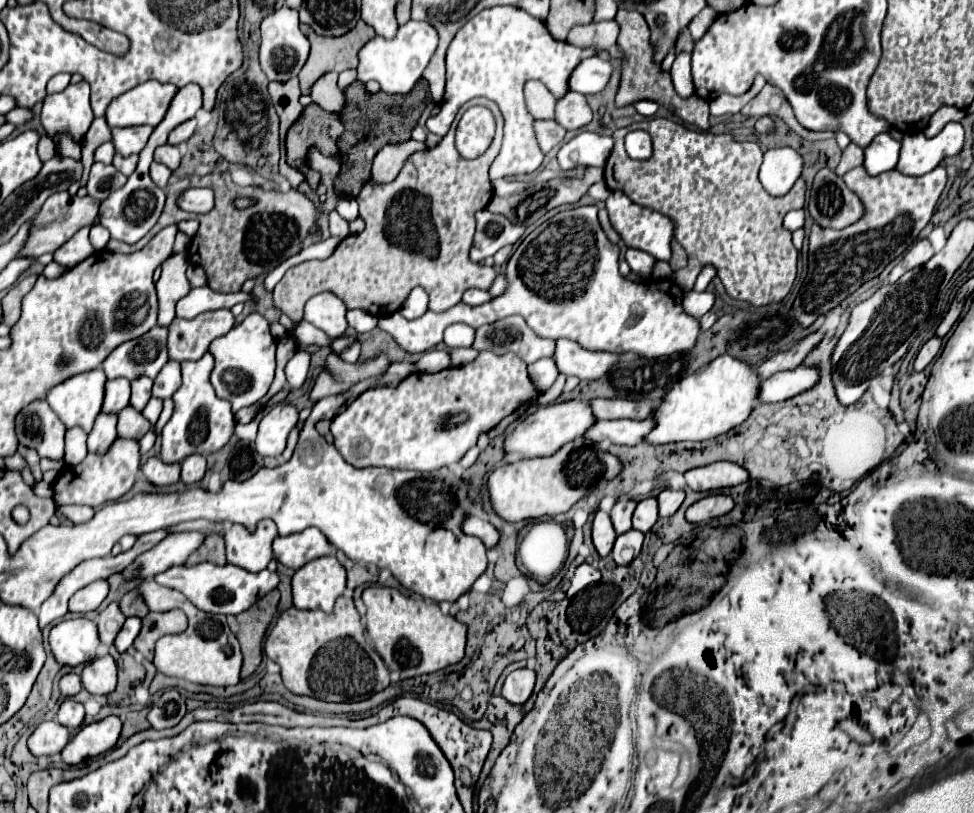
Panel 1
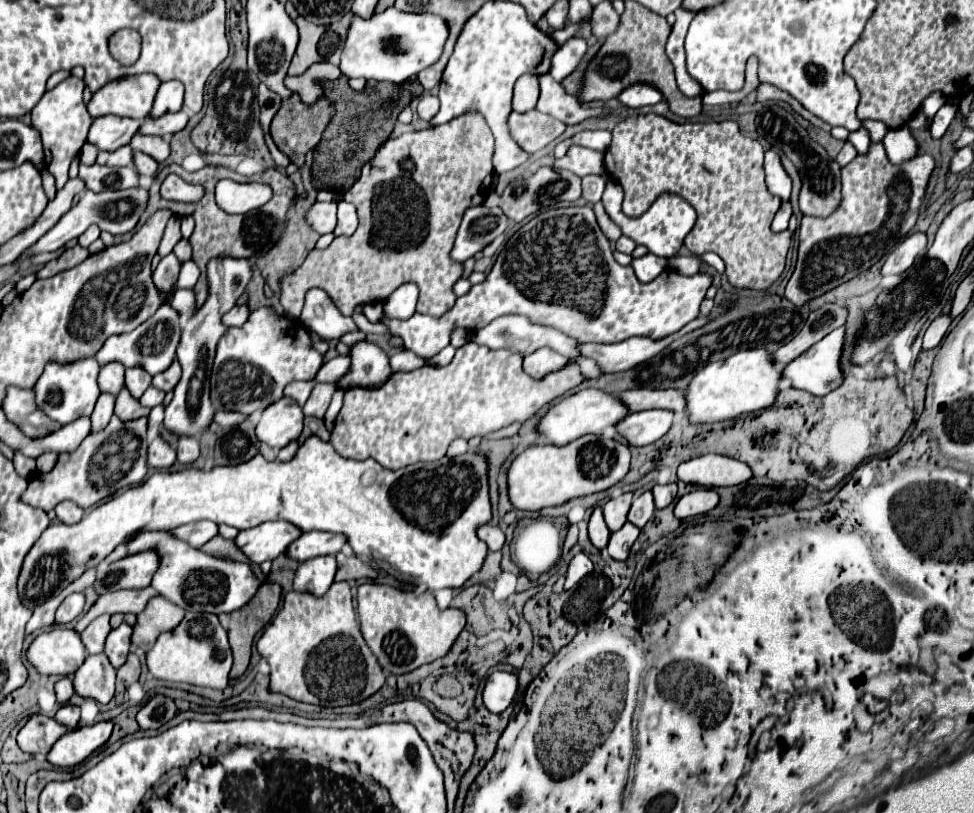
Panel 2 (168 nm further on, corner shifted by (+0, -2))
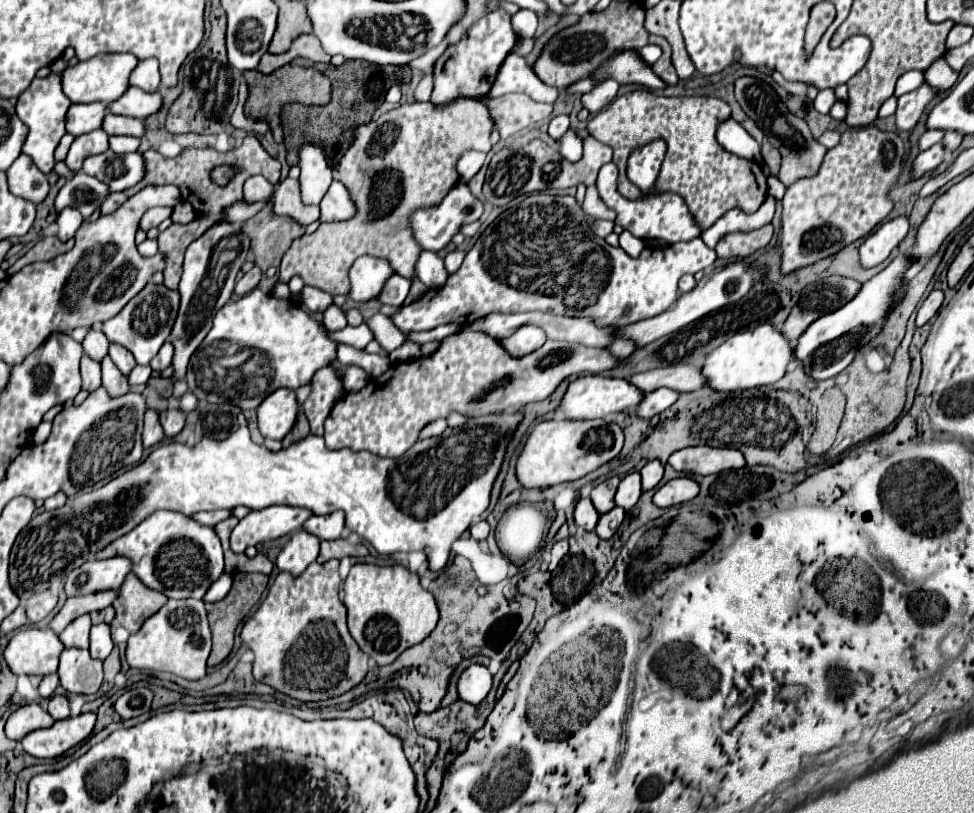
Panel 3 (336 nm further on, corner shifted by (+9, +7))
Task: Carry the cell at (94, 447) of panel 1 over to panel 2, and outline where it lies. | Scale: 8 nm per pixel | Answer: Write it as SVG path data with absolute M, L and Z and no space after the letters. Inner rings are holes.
M100 394L96 408L92 412L92 430L100 430L108 424L110 416L114 414L114 398L112 394Z

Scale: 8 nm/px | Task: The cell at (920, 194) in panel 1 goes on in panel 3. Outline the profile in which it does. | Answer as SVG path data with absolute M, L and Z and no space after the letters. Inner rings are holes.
M871 125L847 129L841 143L827 151L819 173L793 183L781 201L781 273L789 275L837 255L839 249L869 235L893 211L889 191L901 175L903 161L905 143L897 133L885 133Z

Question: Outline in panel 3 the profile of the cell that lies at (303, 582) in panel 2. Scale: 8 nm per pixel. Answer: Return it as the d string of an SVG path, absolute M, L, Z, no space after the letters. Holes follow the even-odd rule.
M297 531L291 541L281 549L277 557L277 567L291 575L301 575L311 563L315 563L319 555L319 543L321 541L317 537L305 531Z

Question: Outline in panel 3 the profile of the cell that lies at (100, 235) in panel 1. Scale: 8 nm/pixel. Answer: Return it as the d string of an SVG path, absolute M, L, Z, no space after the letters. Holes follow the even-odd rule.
M65 209L59 213L57 217L57 225L59 225L59 233L57 237L61 241L69 241L71 237L75 237L75 231L79 231L81 223L83 223L83 215L77 209Z

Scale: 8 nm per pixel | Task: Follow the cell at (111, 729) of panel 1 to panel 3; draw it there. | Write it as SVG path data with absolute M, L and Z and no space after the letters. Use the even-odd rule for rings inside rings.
M81 713L77 717L67 717L63 721L55 721L53 727L37 729L27 739L23 739L23 749L39 759L53 759L63 755L67 749L81 743L91 735L95 727L95 713Z

